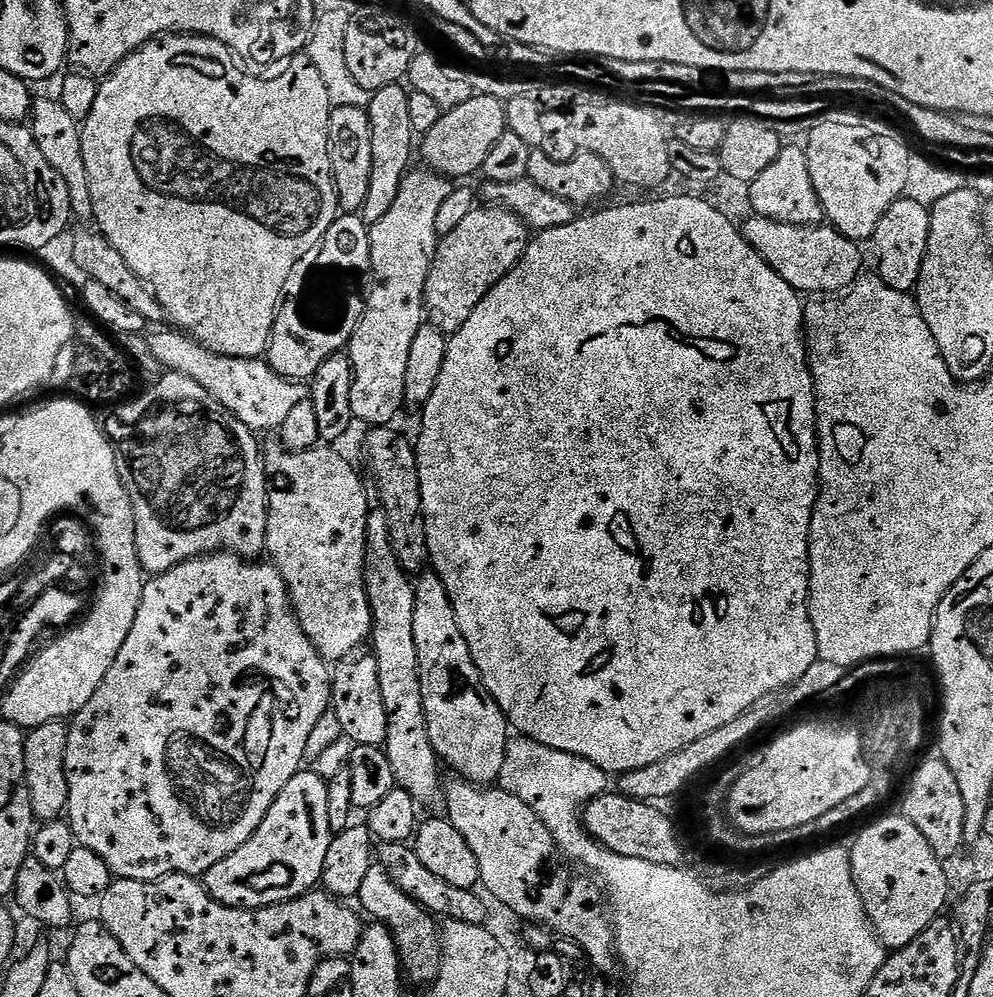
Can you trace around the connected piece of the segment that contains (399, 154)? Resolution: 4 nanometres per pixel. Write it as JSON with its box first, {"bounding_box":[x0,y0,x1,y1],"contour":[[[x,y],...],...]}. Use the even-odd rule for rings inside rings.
{"bounding_box":[360,84,416,226],"contour":[[[391,84],[373,93],[368,109],[373,135],[373,169],[369,193],[360,211],[365,224],[371,226],[382,220],[383,215],[394,206],[401,182],[408,174],[414,150],[416,133],[410,119],[409,91],[401,84]],[[404,88],[404,89],[403,89]]]}

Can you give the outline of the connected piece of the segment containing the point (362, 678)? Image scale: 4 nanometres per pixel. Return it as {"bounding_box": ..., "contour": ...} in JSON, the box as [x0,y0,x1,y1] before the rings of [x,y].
{"bounding_box":[330,654,388,748],"contour":[[[372,654],[359,656],[345,659],[337,667],[341,668],[332,672],[330,708],[336,712],[344,736],[348,740],[352,739],[353,745],[361,744],[378,748],[388,743],[388,715],[386,702],[382,702],[382,685],[378,683],[378,662]]]}

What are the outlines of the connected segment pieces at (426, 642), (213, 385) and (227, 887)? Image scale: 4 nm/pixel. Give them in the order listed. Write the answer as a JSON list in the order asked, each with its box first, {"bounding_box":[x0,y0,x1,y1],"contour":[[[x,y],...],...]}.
[{"bounding_box":[414,570,510,786],"contour":[[[428,570],[415,581],[416,597],[414,598],[414,646],[418,646],[418,670],[420,671],[420,681],[422,682],[422,706],[426,714],[426,730],[430,734],[430,742],[434,746],[437,756],[445,765],[453,768],[455,775],[459,779],[466,780],[470,784],[481,786],[492,786],[497,783],[502,774],[502,762],[506,762],[506,746],[510,739],[510,725],[504,717],[504,711],[494,702],[494,698],[486,690],[486,686],[480,677],[478,666],[474,666],[474,658],[470,654],[470,646],[466,646],[466,638],[462,638],[462,626],[458,626],[458,618],[454,614],[454,606],[450,602],[450,594],[446,590],[440,573],[436,570]]]},{"bounding_box":[148,330,306,433],"contour":[[[164,330],[153,331],[156,333],[148,336],[148,342],[150,350],[154,352],[155,358],[162,362],[162,366],[167,370],[182,374],[186,378],[194,378],[194,382],[198,382],[198,386],[202,386],[202,390],[206,390],[206,394],[210,394],[210,398],[214,398],[227,412],[234,414],[234,418],[238,418],[238,422],[245,424],[251,432],[275,433],[286,422],[286,418],[293,412],[294,406],[298,406],[298,402],[302,402],[306,398],[305,385],[294,380],[287,380],[282,374],[275,372],[268,365],[267,359],[230,358],[204,348],[198,341],[179,330],[160,331]]]},{"bounding_box":[202,770,333,908],"contour":[[[301,770],[278,794],[278,798],[270,806],[266,818],[258,826],[258,830],[234,854],[222,858],[210,870],[204,873],[202,883],[204,889],[218,902],[231,908],[269,908],[275,904],[285,904],[294,898],[304,896],[313,891],[323,881],[326,866],[326,850],[330,850],[333,833],[330,830],[330,806],[326,802],[328,781],[316,772]]]}]

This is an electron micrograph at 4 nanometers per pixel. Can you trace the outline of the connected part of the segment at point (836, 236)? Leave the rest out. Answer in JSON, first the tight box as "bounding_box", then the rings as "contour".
{"bounding_box":[742,214,864,294],"contour":[[[755,214],[749,215],[749,217],[749,220],[746,221],[745,224],[742,224],[742,231],[746,242],[750,242],[750,246],[754,246],[754,250],[757,254],[762,257],[779,276],[786,278],[786,282],[790,282],[790,286],[796,289],[797,292],[801,294],[807,294],[807,292],[832,292],[828,294],[840,294],[845,290],[851,289],[853,285],[857,283],[858,277],[861,275],[861,273],[859,274],[860,267],[864,264],[864,256],[860,253],[861,245],[857,243],[857,241],[843,236],[837,228],[831,226],[794,226],[790,222],[778,222],[774,218],[766,218],[765,216],[757,216]]]}

